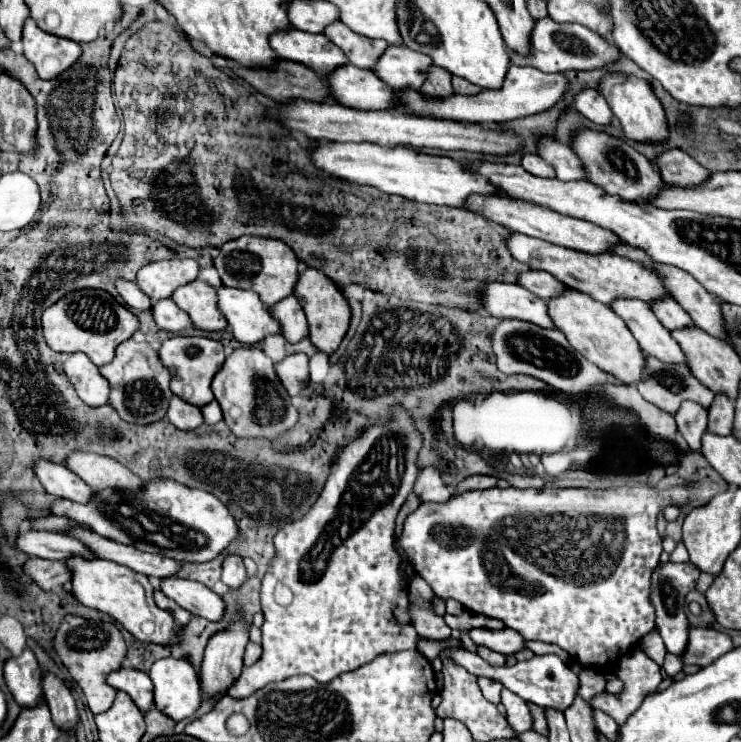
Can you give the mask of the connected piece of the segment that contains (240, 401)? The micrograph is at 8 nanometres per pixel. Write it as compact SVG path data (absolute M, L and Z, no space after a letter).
M257 346L233 350L213 378L213 394L223 410L223 420L237 436L277 438L297 424L297 410L275 374L273 360Z

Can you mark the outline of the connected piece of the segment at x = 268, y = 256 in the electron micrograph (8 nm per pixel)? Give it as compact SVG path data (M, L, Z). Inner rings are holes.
M243 236L223 244L213 260L213 266L217 268L225 286L253 290L259 294L265 306L273 306L275 302L287 298L293 292L299 276L299 260L295 252L285 242L263 236Z

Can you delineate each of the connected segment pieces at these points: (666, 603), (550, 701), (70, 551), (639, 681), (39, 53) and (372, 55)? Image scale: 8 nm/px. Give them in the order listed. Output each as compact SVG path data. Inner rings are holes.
M667 562L667 564L657 566L657 570L653 572L653 580L651 580L651 602L657 612L657 628L663 636L667 650L679 658L683 656L683 650L687 648L687 630L689 630L689 620L683 612L683 604L685 604L687 592L695 588L699 574L701 572L691 562L685 562L685 564Z
M453 648L451 650L453 658L457 664L461 664L465 670L469 670L475 676L485 676L491 680L501 682L507 690L515 692L519 698L523 698L525 702L537 704L541 708L553 708L559 712L565 712L567 706L571 706L571 702L577 696L579 690L579 676L555 654L545 654L545 656L533 656L531 660L525 662L517 662L513 666L491 666L487 662L483 662L483 658L479 658L479 654L467 652L463 648Z
M29 530L29 532L19 534L17 536L17 548L29 556L49 558L49 560L69 560L73 556L97 558L77 538L71 538L67 534L43 532L43 530Z
M631 649L617 661L617 675L624 683L621 694L599 694L593 698L593 706L611 714L621 726L631 712L635 712L649 692L655 692L661 684L661 668L642 650Z
M31 18L23 26L23 52L35 64L43 80L51 80L67 70L81 54L81 46L69 38L43 32Z
M335 22L327 26L323 34L345 52L351 64L365 70L375 70L379 54L383 54L383 50L389 46L383 40L371 40L371 38L355 34L353 30L343 26L343 22Z

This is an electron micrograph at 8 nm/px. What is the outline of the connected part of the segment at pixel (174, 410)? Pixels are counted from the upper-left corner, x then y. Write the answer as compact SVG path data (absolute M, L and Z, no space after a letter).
M173 396L169 410L167 410L167 418L173 426L177 426L179 430L193 430L197 426L203 424L203 414L197 406L183 402L181 398Z

